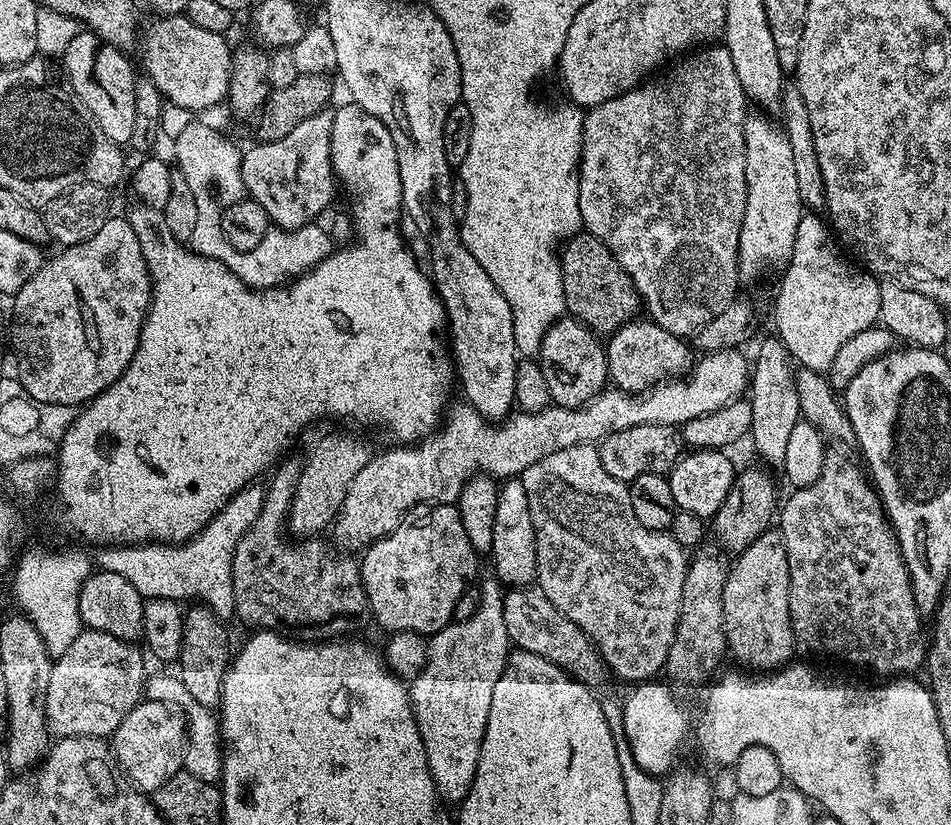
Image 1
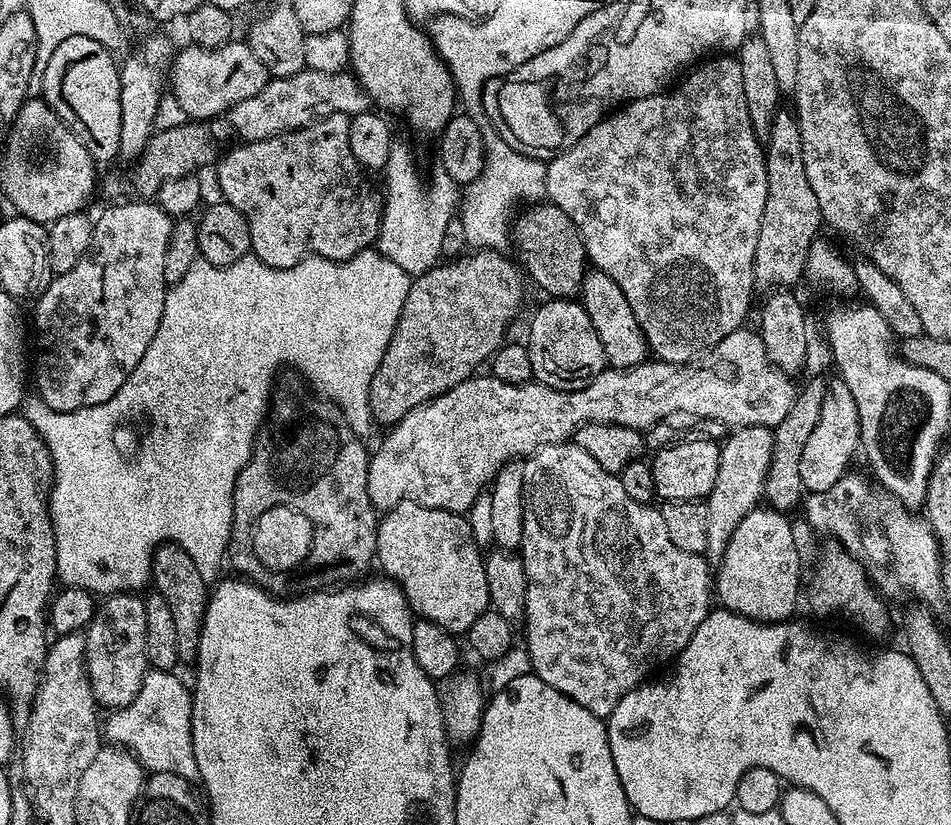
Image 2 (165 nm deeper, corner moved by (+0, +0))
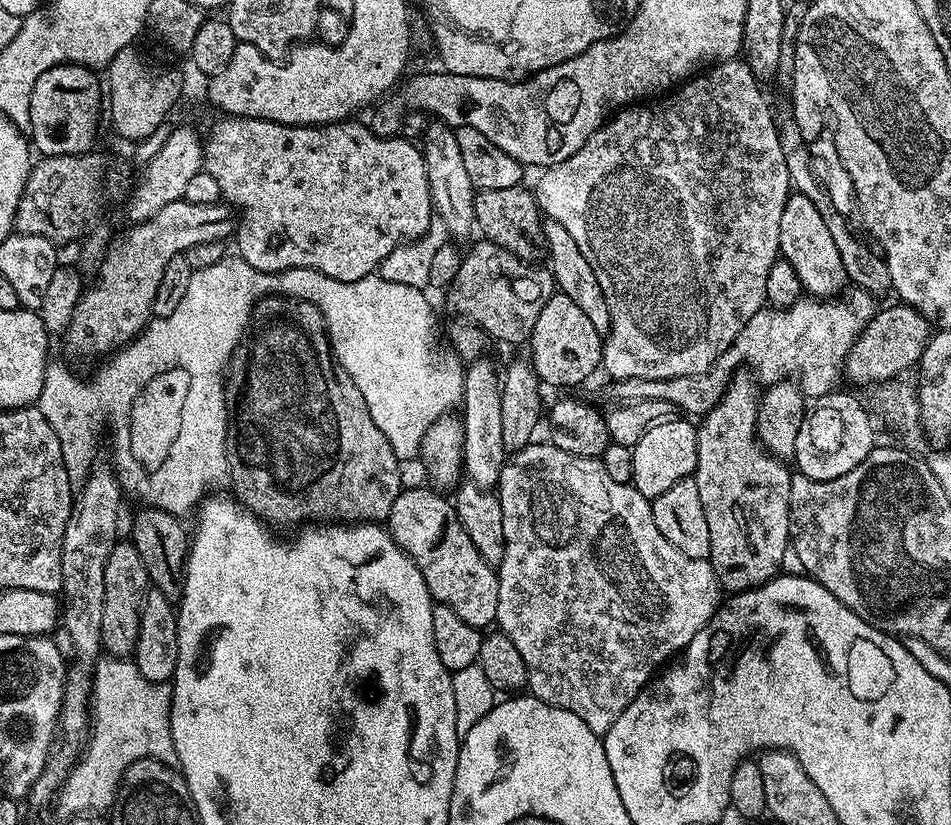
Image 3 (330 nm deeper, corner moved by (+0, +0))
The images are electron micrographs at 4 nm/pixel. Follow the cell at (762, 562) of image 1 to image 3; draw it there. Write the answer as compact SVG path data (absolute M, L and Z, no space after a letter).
M744 374L733 375L728 381L728 387L724 389L722 398L709 412L704 413L698 424L698 460L696 462L696 471L694 478L698 482L698 494L702 498L702 510L706 510L708 517L706 523L710 526L710 554L708 559L712 561L712 568L716 572L716 577L720 579L721 589L731 590L733 593L744 592L747 588L756 588L759 584L765 584L767 580L772 580L781 571L780 561L784 555L790 552L790 537L788 527L790 526L790 482L793 473L788 472L789 465L783 460L777 460L761 444L760 439L756 437L756 415L760 406L760 392L758 384L751 375Z

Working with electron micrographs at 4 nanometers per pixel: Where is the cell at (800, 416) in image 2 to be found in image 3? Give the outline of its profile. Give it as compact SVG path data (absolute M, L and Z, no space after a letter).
M895 302L889 308L881 307L862 334L850 346L850 354L844 359L843 379L852 384L876 386L881 382L892 382L907 368L915 369L930 335L930 321L909 304Z

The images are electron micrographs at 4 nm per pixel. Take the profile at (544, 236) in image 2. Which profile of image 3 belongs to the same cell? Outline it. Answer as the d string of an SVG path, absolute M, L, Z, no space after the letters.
M515 184L510 190L479 190L473 202L476 215L475 227L485 240L502 246L519 260L536 262L545 255L544 225L540 206L531 191Z

